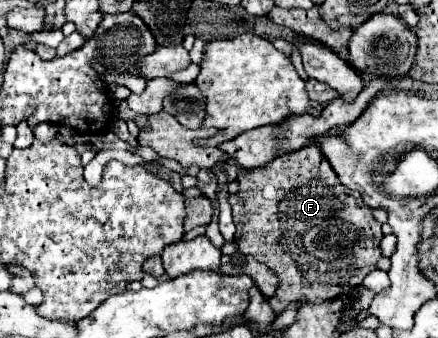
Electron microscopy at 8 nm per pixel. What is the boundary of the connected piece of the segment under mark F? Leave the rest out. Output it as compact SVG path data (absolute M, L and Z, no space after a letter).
M314 144L300 148L298 152L280 152L274 162L254 168L240 180L240 192L230 196L230 206L236 224L234 242L238 252L254 256L260 264L266 264L278 278L280 288L270 304L276 314L280 314L292 302L326 302L338 296L346 296L352 288L360 286L368 272L374 270L374 262L380 258L382 228L374 220L372 210L360 198L360 192L350 190L338 182L338 176L330 164L322 158Z

